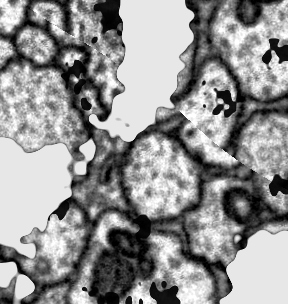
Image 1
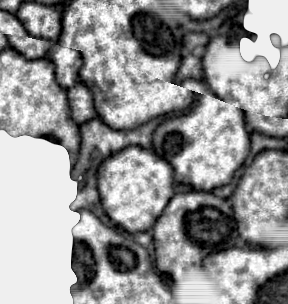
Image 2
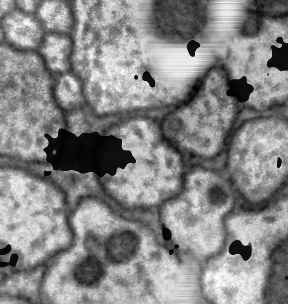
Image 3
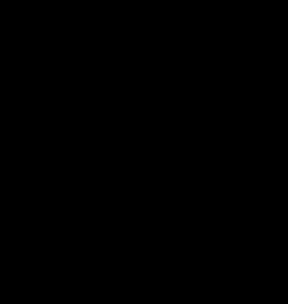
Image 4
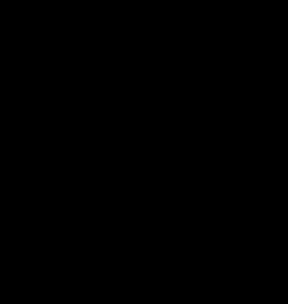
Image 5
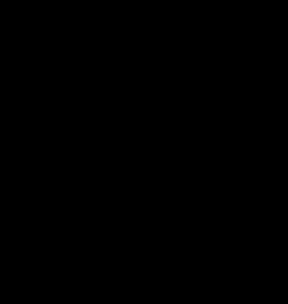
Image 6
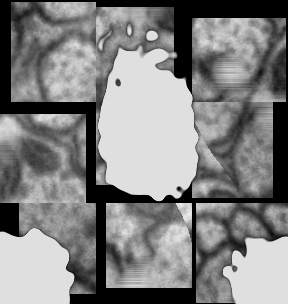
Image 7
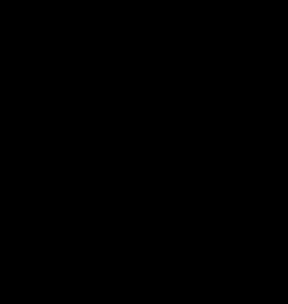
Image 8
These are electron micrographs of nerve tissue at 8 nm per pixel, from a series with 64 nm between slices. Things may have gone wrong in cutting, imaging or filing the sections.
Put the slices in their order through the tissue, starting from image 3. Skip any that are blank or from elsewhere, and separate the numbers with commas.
3, 1, 7, 2

